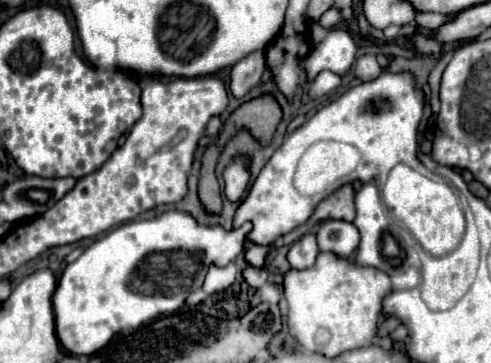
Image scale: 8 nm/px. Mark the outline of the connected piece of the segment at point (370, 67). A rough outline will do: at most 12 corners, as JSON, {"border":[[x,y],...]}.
{"border":[[363,55],[355,63],[361,81],[377,79],[381,65],[373,55]]}

